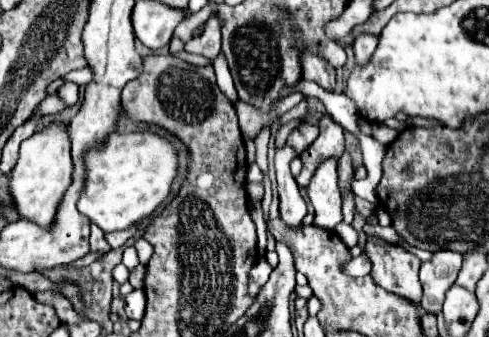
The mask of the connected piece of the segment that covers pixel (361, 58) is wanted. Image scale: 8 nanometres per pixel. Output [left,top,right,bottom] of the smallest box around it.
[353,34,377,66]

